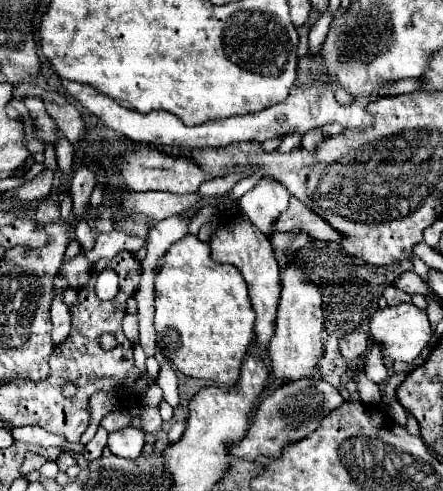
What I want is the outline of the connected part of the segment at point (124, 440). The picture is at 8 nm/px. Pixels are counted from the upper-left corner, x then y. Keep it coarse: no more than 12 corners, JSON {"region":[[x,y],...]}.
{"region":[[135,427],[111,433],[113,455],[137,459],[145,433]]}

